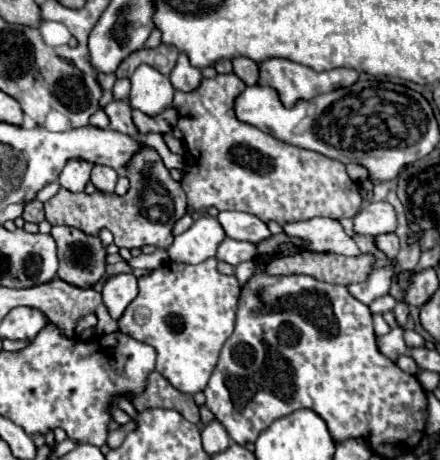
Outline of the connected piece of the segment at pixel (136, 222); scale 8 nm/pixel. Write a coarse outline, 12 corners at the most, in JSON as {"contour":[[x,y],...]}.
{"contour":[[130,104],[104,106],[112,130],[140,142],[124,196],[60,188],[50,224],[108,228],[132,250],[168,248],[186,194],[142,142]]}

